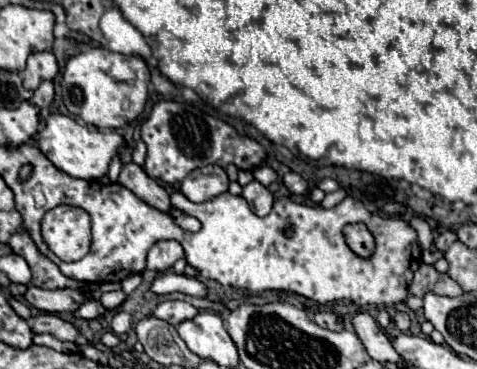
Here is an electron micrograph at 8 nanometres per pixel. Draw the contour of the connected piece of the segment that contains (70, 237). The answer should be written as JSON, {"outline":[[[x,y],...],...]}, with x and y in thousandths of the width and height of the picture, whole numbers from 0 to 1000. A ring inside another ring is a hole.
{"outline":[[[115,558],[90,585],[86,634],[128,705],[170,705],[191,661],[191,591],[161,558]]]}

